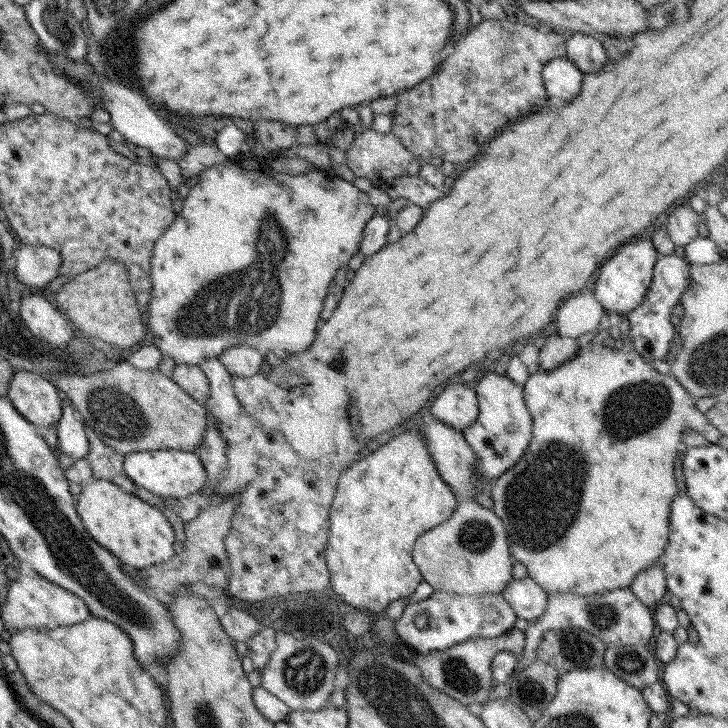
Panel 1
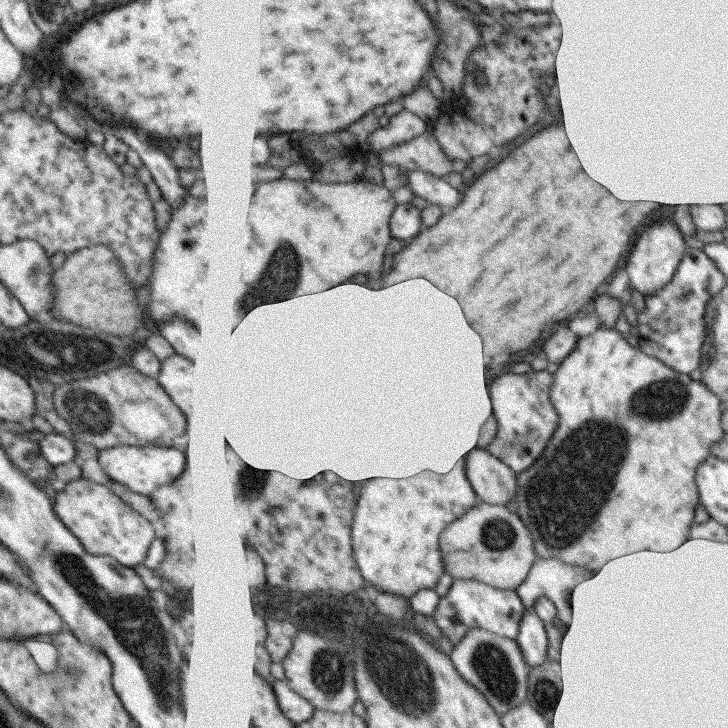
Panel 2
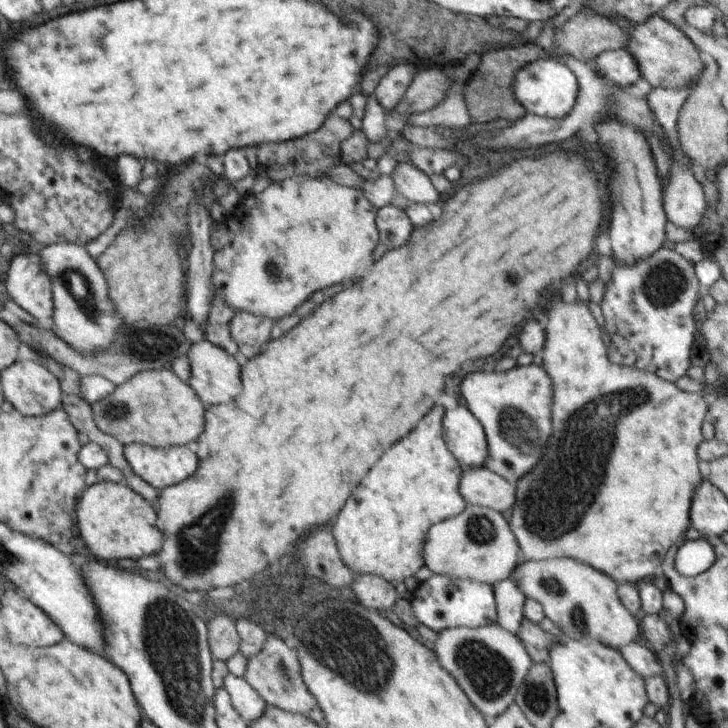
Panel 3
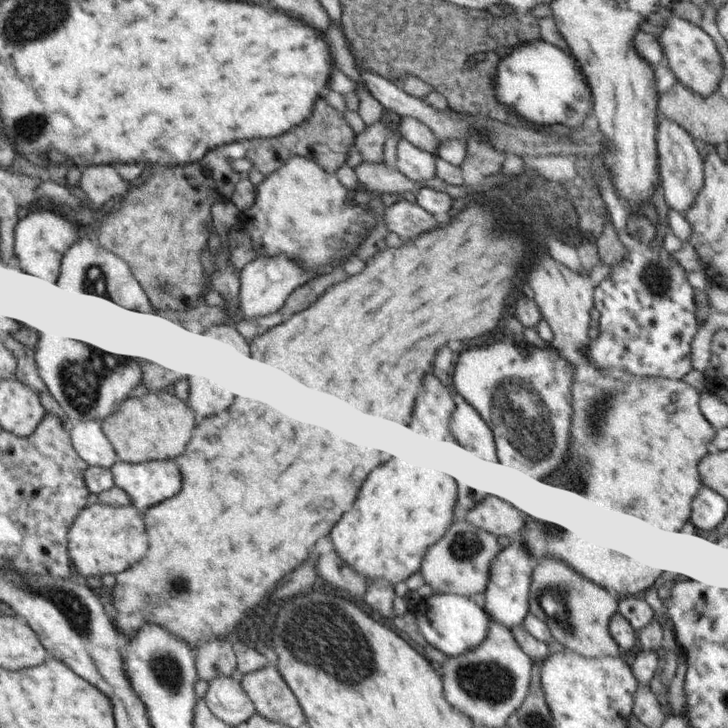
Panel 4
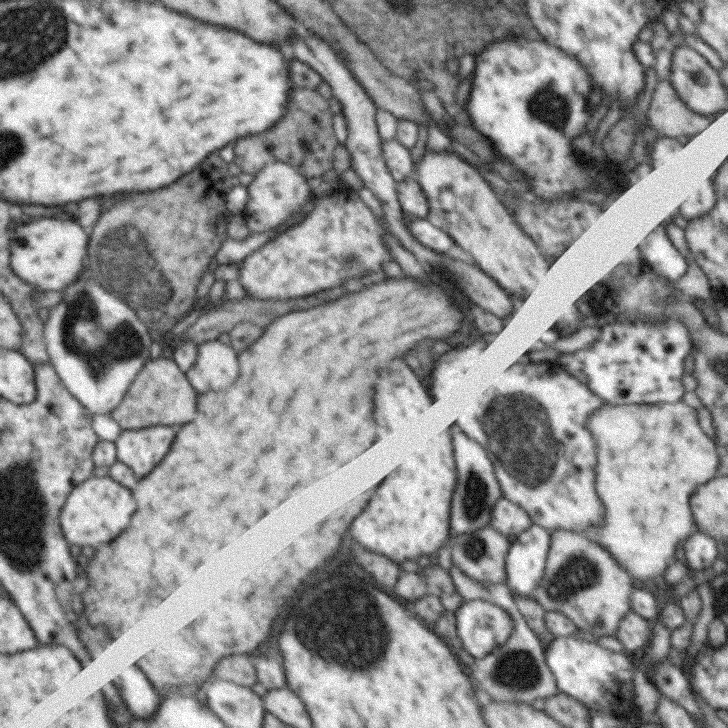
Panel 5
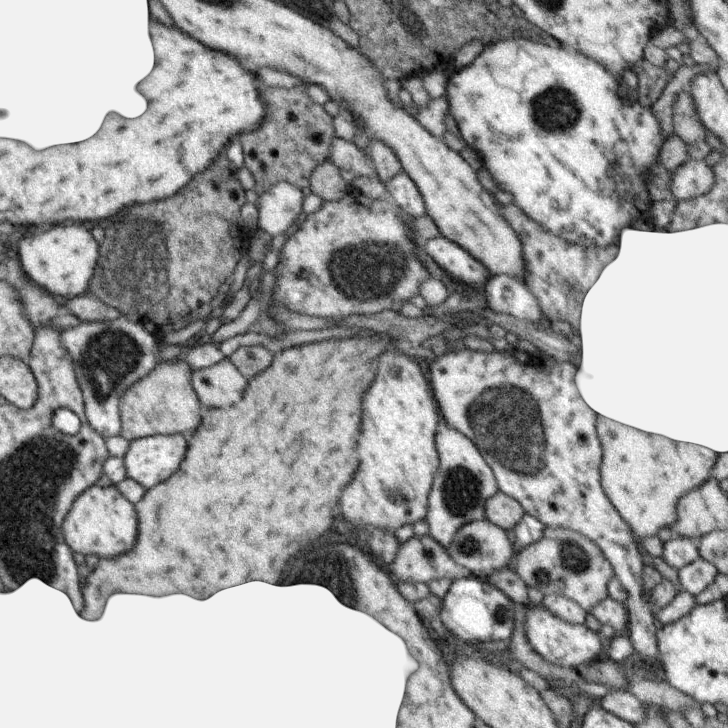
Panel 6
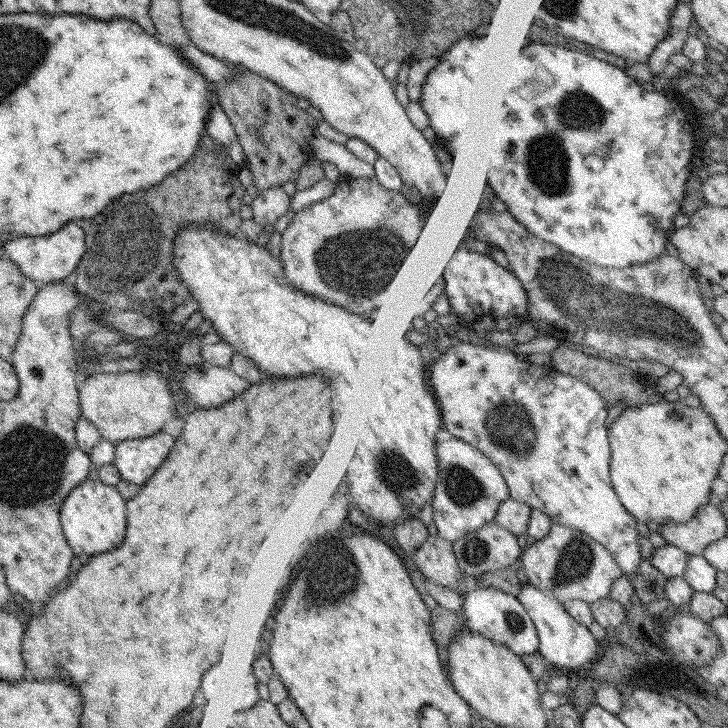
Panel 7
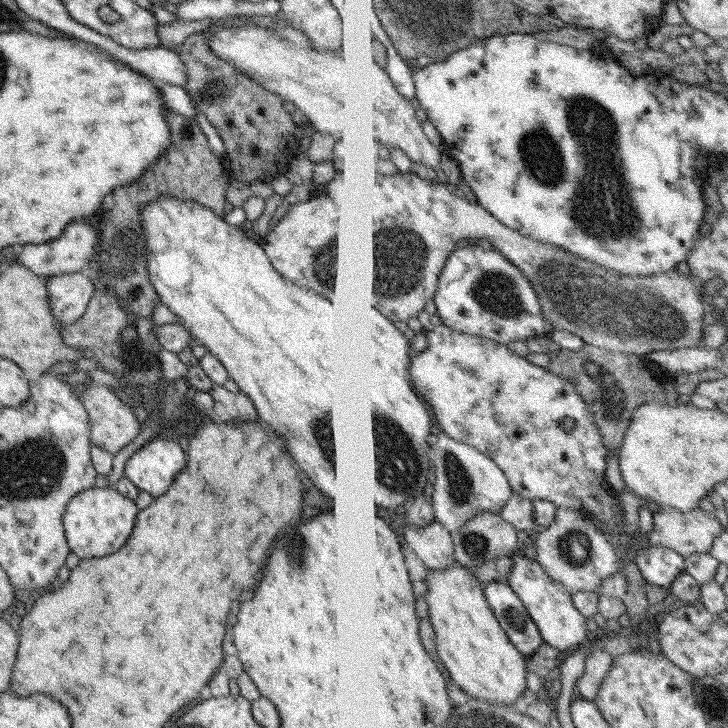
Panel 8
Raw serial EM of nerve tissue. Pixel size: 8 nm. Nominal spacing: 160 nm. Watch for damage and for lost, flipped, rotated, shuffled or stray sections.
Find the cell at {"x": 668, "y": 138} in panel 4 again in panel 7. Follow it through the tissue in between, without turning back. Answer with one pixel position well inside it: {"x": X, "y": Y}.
{"x": 721, "y": 190}

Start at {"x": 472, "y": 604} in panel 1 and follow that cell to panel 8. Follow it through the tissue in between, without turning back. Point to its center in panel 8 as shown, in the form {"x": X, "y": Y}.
{"x": 520, "y": 629}

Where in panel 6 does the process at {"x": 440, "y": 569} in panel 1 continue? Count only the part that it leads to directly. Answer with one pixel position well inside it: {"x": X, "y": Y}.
{"x": 482, "y": 547}

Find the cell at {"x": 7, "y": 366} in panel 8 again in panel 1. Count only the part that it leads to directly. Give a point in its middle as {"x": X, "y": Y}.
{"x": 37, "y": 398}

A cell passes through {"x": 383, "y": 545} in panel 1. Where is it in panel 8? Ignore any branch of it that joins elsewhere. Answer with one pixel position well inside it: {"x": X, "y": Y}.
{"x": 309, "y": 367}

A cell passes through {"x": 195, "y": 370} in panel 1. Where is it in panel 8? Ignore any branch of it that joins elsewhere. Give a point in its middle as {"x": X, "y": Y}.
{"x": 230, "y": 407}

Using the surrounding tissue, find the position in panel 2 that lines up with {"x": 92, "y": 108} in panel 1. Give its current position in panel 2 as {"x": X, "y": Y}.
{"x": 80, "y": 108}

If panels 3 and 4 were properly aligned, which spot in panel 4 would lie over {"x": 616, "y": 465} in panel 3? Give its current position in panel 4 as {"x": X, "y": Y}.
{"x": 621, "y": 451}

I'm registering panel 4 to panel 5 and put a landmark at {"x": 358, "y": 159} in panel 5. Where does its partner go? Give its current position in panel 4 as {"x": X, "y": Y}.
{"x": 370, "y": 157}

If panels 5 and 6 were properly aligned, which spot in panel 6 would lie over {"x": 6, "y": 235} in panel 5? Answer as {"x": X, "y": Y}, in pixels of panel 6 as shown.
{"x": 9, "y": 239}

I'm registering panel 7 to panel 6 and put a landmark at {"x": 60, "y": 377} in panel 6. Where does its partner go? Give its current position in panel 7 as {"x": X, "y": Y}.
{"x": 43, "y": 370}

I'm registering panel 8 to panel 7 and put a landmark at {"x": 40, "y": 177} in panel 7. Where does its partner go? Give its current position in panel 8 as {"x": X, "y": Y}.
{"x": 36, "y": 181}

